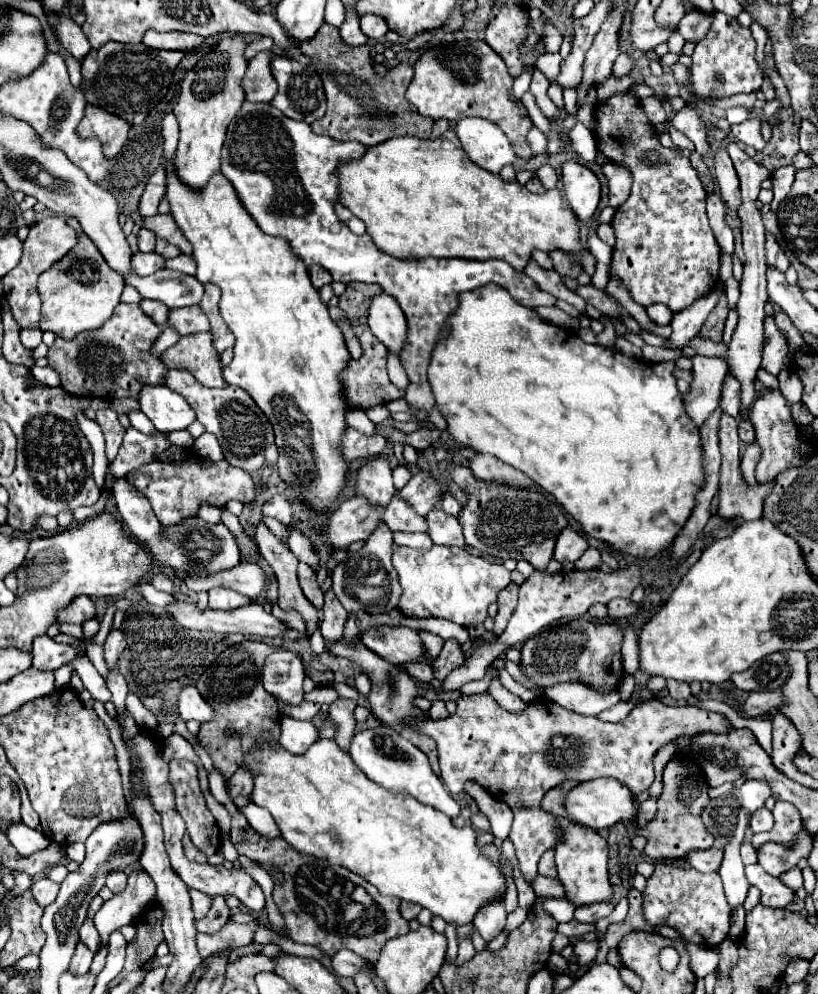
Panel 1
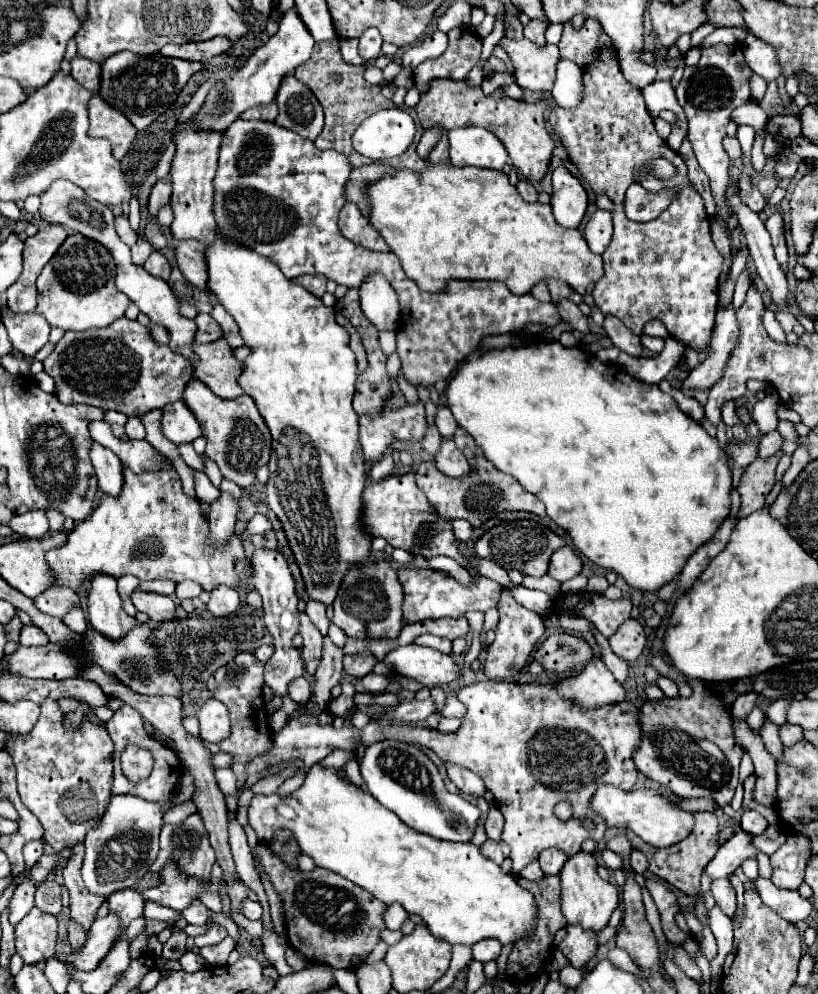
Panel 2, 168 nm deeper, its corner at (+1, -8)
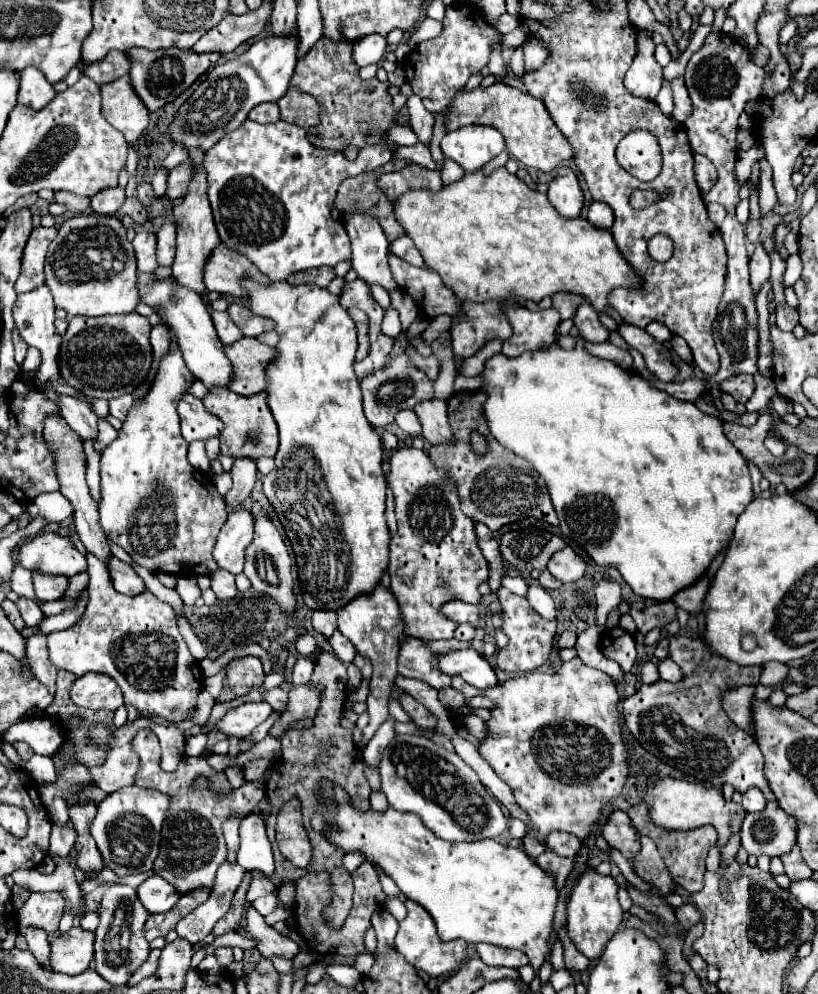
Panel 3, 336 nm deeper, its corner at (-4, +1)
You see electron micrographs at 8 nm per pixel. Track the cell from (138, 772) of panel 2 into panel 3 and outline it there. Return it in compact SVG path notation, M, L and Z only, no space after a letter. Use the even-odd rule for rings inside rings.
M139 730L137 738L133 740L133 750L141 758L141 770L137 774L135 784L141 788L161 790L171 798L167 816L163 820L161 850L155 858L153 872L173 884L181 896L201 886L211 888L215 882L217 868L227 860L227 846L221 832L223 820L231 812L253 812L255 806L263 800L263 784L247 782L245 786L235 790L231 788L225 772L217 772L211 766L203 766L207 764L205 756L183 756L179 762L179 770L167 774L159 770L161 748L157 736L151 730ZM197 778L209 780L209 788L193 788Z

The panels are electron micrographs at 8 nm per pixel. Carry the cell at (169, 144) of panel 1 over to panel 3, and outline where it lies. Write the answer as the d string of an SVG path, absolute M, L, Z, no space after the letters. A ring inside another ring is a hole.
M163 168L157 170L157 174L155 174L155 178L153 178L151 184L153 184L153 192L157 192L157 198L163 198L163 194L167 190L167 176L165 176Z

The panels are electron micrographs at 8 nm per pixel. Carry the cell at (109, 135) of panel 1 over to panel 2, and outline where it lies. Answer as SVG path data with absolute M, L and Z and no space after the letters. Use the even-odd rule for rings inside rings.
M94 95L88 103L88 113L90 113L90 137L104 137L112 143L112 147L120 145L120 157L124 157L130 149L130 143L136 137L136 129L116 111L114 107L108 107L98 95Z

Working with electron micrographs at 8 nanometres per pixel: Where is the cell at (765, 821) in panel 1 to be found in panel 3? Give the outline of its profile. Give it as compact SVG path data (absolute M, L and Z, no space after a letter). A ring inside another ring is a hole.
M749 788L745 794L743 794L743 800L741 804L745 806L747 812L761 812L765 808L765 796L759 788Z

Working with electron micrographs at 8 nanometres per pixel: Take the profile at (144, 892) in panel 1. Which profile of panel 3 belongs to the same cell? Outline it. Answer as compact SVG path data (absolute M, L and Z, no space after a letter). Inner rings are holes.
M79 926L69 928L65 934L57 934L51 940L51 970L61 974L81 974L93 958L93 932L85 932Z

